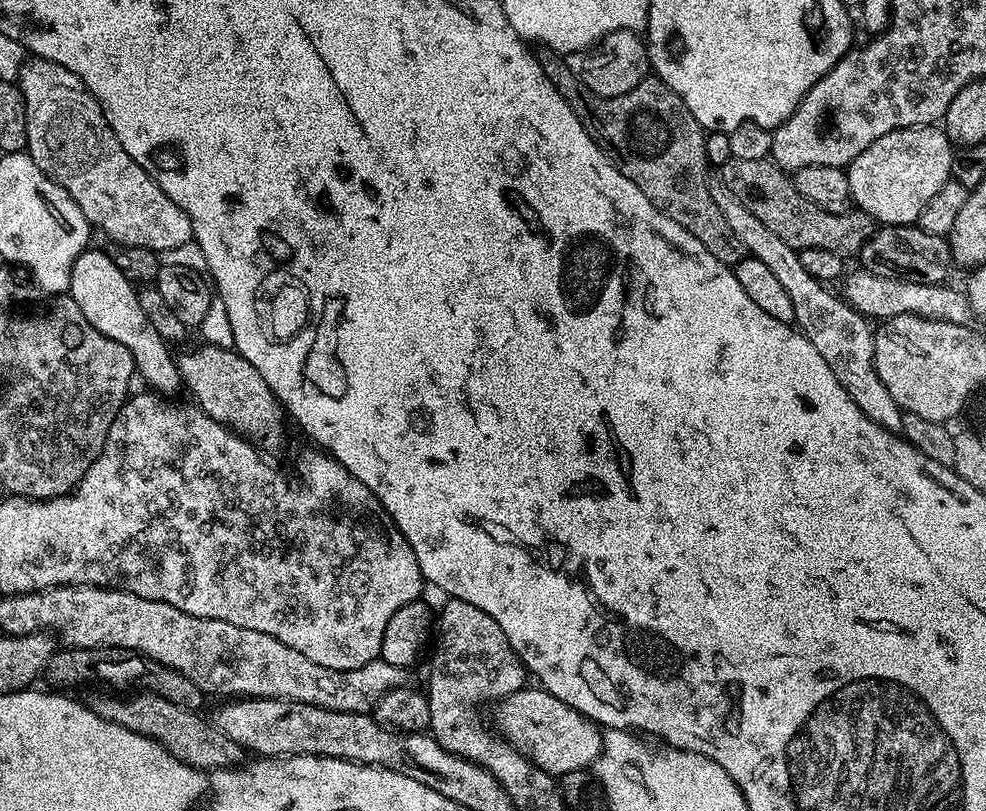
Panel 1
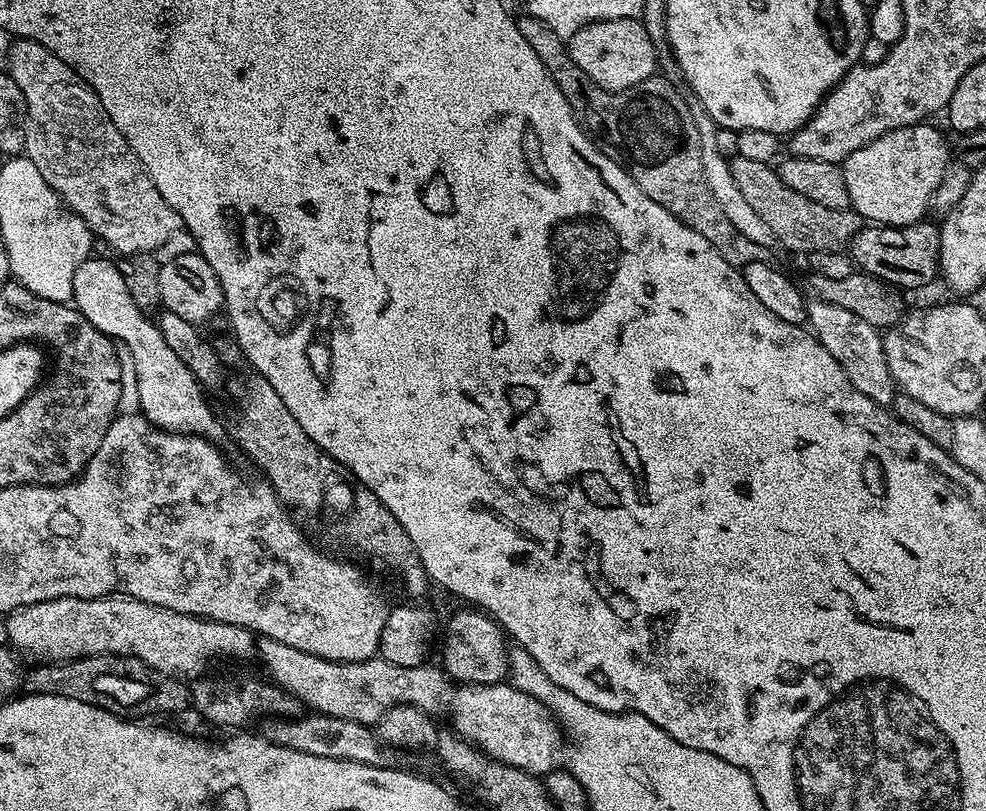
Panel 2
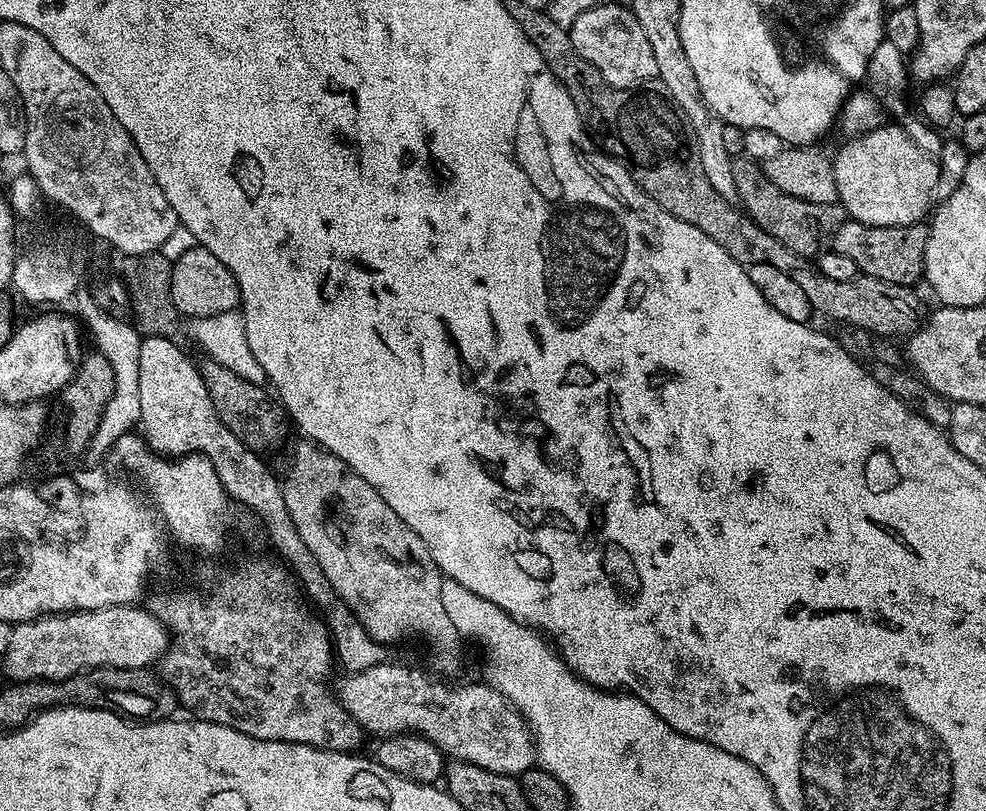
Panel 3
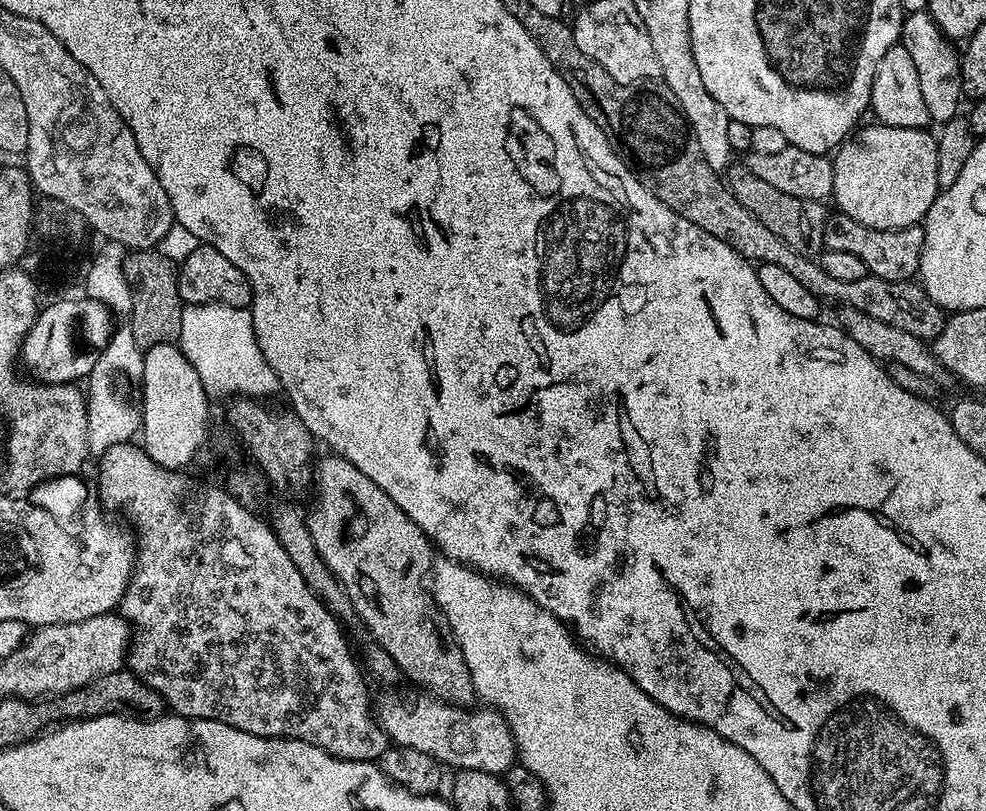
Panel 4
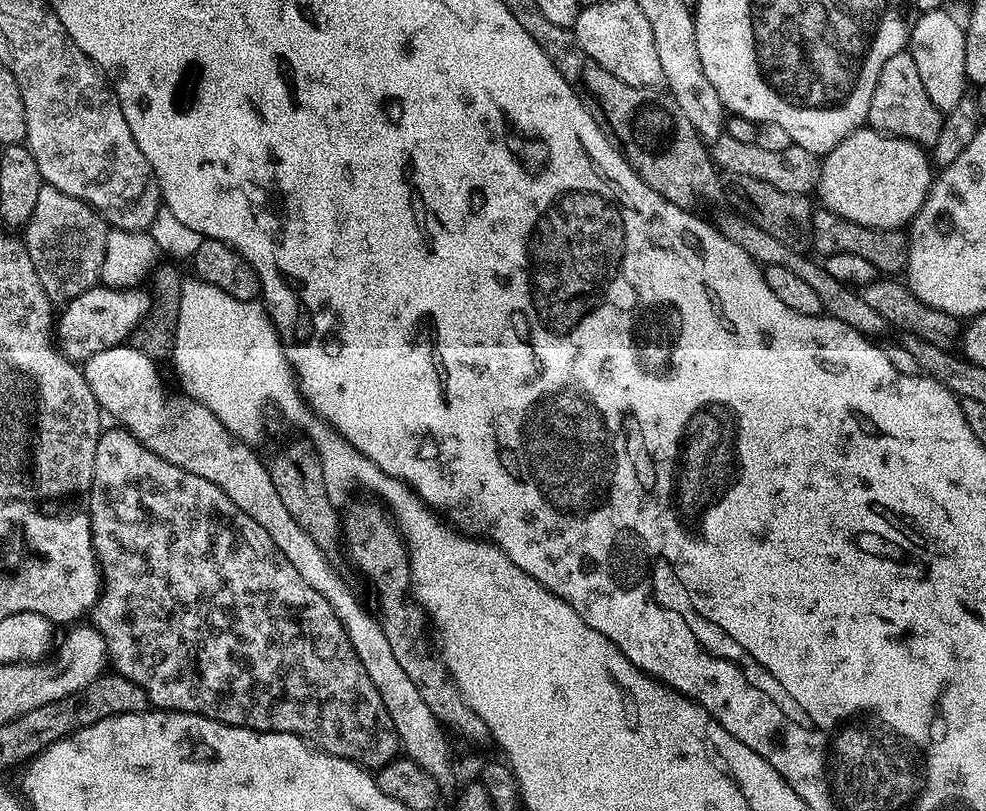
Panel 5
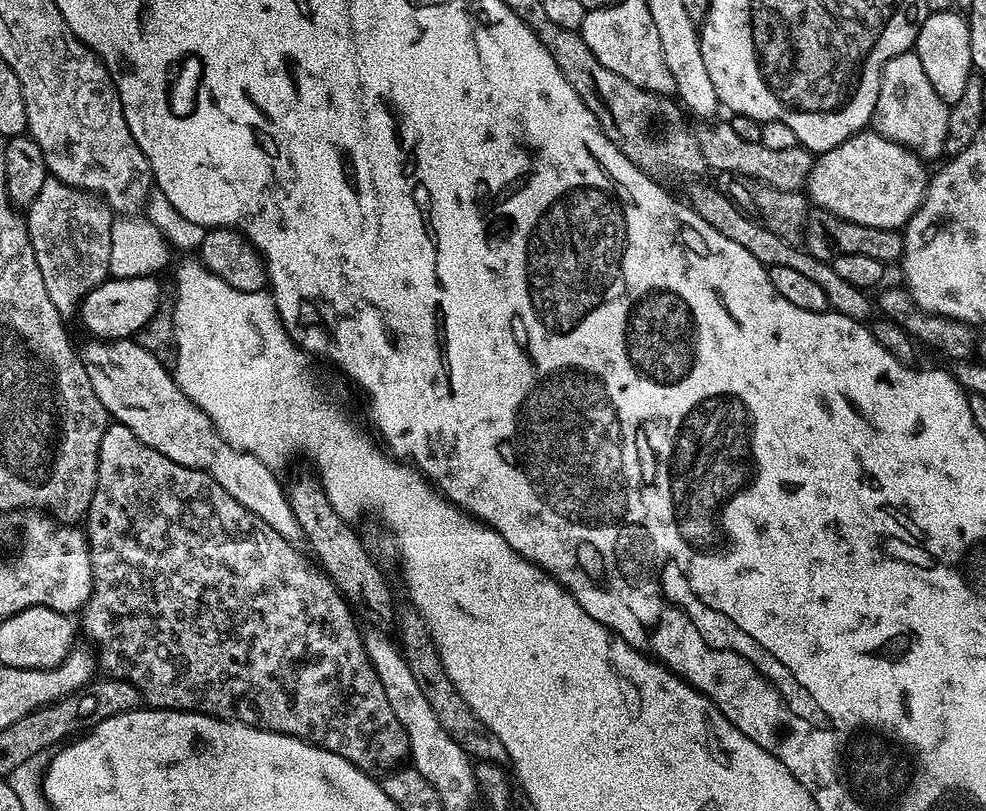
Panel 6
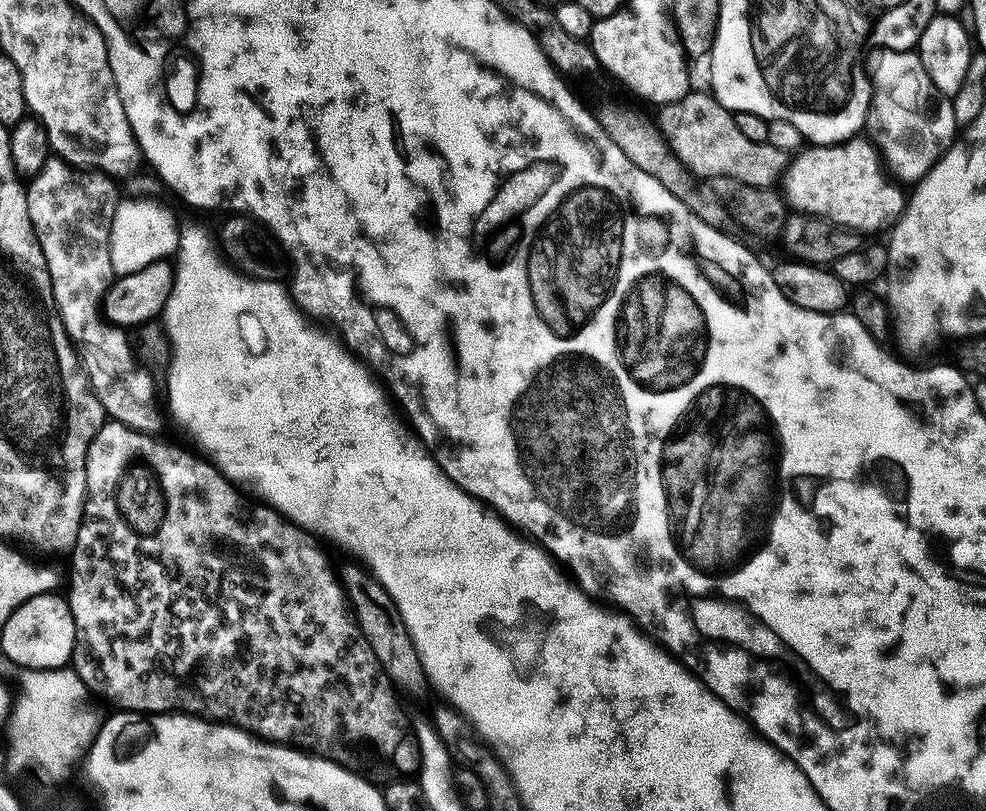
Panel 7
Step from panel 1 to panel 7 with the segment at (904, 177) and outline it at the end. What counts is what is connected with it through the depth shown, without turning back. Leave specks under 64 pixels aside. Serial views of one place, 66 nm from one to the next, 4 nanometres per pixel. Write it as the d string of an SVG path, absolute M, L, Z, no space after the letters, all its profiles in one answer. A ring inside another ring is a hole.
M853 138L842 144L805 147L791 161L782 180L783 195L797 213L820 216L832 224L842 225L843 228L854 228L861 234L876 232L879 228L891 229L892 225L899 220L906 207L905 193L900 193L899 187L901 188L901 185L895 179L890 178L886 171L882 157L876 151L876 145L867 138Z

